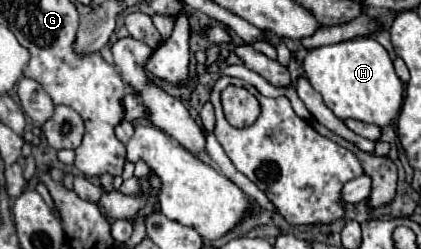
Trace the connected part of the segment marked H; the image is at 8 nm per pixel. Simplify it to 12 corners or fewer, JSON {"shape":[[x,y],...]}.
{"shape":[[375,38],[313,48],[303,72],[341,120],[385,128],[405,86]]}

